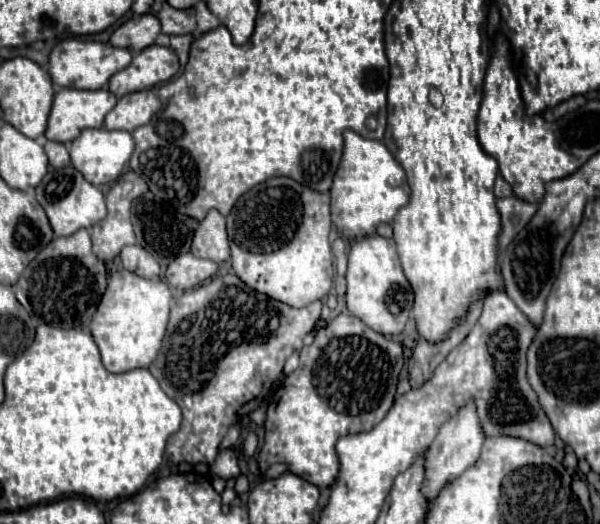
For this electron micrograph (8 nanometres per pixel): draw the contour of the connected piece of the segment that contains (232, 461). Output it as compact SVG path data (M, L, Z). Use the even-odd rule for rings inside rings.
M220 450L214 464L210 466L210 472L224 480L236 478L240 474L240 466L238 466L238 458L236 458L234 450Z

